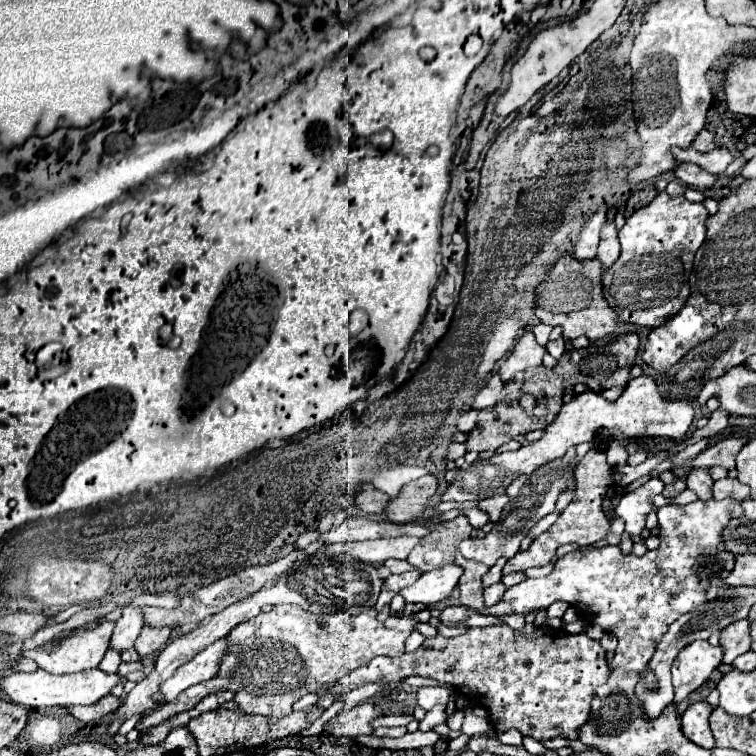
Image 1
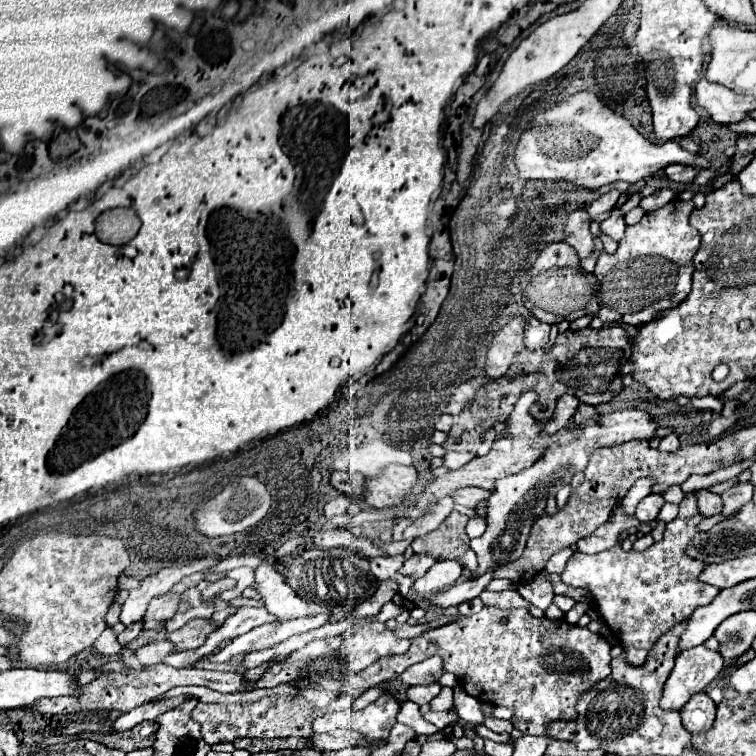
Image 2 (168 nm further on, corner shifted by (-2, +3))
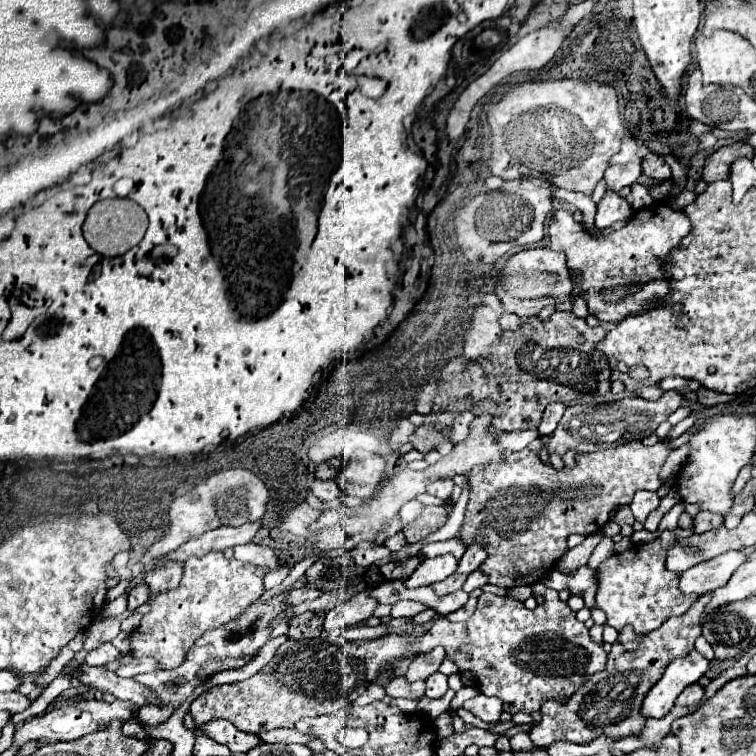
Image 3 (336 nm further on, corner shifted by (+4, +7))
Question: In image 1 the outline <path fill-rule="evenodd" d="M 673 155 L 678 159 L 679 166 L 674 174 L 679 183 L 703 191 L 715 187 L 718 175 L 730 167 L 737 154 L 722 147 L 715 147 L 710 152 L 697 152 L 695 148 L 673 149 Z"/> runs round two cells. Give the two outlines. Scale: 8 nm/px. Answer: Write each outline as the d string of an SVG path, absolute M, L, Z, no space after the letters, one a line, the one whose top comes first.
M715 147L710 152L697 152L695 148L673 149L673 155L678 159L678 163L698 164L711 174L719 175L730 167L732 161L737 158L737 154L722 147Z
M687 162L679 163L678 168L675 168L674 174L679 183L684 183L687 187L692 187L703 191L708 188L715 187L718 182L718 175L711 174L704 170L698 164Z

